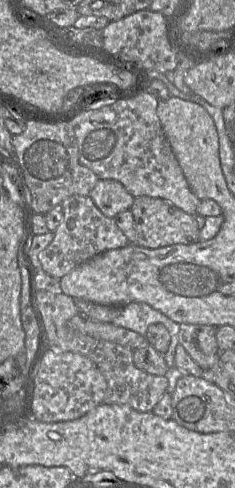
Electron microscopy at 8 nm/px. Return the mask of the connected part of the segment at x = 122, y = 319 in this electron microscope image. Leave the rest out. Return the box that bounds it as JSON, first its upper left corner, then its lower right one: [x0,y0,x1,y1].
[111,302,180,368]

